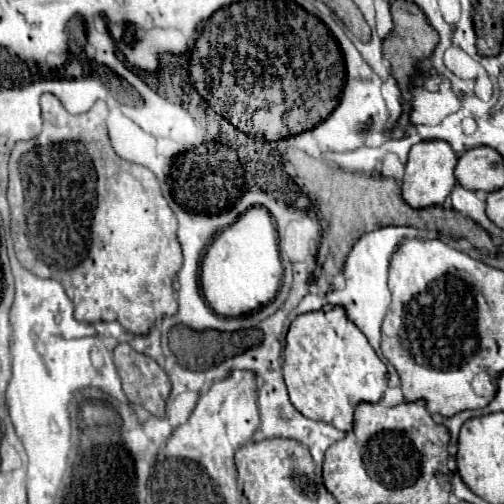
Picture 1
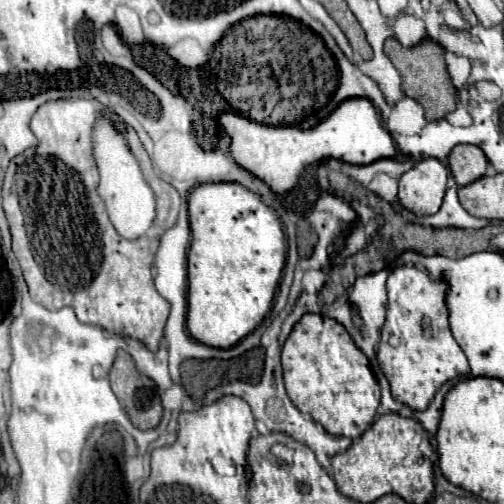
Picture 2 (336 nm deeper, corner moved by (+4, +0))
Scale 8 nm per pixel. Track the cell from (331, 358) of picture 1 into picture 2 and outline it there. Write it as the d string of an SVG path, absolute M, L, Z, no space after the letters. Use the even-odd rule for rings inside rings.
M306 313L282 347L284 383L290 401L330 435L356 439L374 421L380 405L380 385L370 371L368 357L352 343L348 331L322 313Z

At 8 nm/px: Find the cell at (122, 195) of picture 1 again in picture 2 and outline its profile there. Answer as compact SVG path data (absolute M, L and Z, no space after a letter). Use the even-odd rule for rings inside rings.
M84 97L56 99L38 107L30 121L30 129L40 143L26 153L24 167L18 167L16 187L26 213L34 219L32 235L42 243L48 279L62 289L64 301L74 307L76 317L82 323L138 339L150 351L156 351L170 313L170 303L156 291L152 279L154 253L166 225L156 221L146 235L134 241L124 239L114 231L104 201L96 193L98 167L92 155L92 127L96 125L98 115L108 115L114 127L124 131L128 149L136 155L144 179L148 179L148 185L156 195L158 209L178 209L180 199L176 189L154 173L150 157L138 141L136 131L128 127L112 107Z

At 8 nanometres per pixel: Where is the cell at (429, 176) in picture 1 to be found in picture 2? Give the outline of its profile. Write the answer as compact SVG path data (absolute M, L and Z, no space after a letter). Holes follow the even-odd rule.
M424 159L400 177L398 199L416 215L432 215L442 205L446 181L446 165L438 159Z

